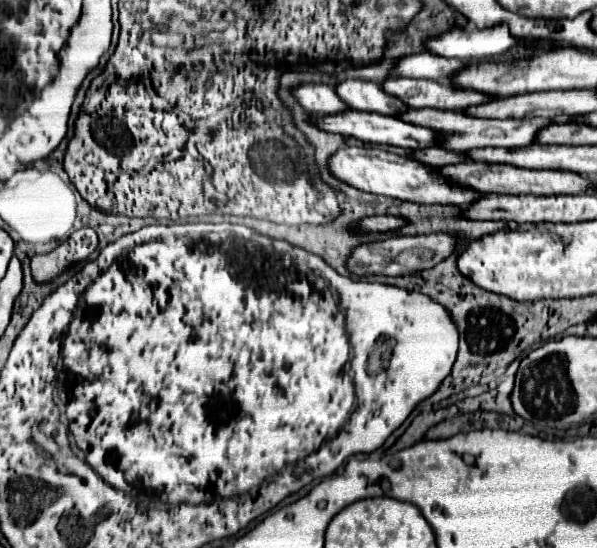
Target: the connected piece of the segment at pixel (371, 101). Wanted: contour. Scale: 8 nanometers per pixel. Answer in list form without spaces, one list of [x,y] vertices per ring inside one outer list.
[[[346,79],[336,87],[336,93],[348,107],[360,111],[396,117],[404,113],[404,109],[408,109],[398,97],[384,93],[384,89],[372,81]]]

